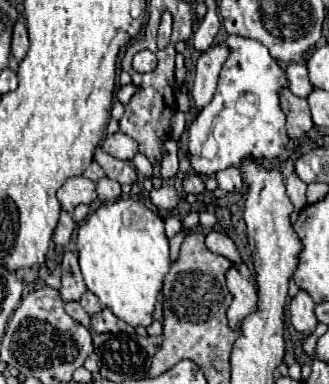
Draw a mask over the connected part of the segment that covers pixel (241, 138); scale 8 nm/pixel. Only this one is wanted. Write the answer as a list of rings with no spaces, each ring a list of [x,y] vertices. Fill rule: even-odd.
[[[229,35],[225,41],[231,49],[221,75],[217,91],[209,105],[201,109],[189,127],[189,157],[195,173],[217,173],[227,167],[239,167],[245,159],[263,161],[279,159],[289,137],[285,131],[285,113],[279,105],[279,89],[287,87],[285,69],[269,55],[269,49],[255,41]],[[215,121],[215,157],[203,155],[203,145],[209,141]]]

